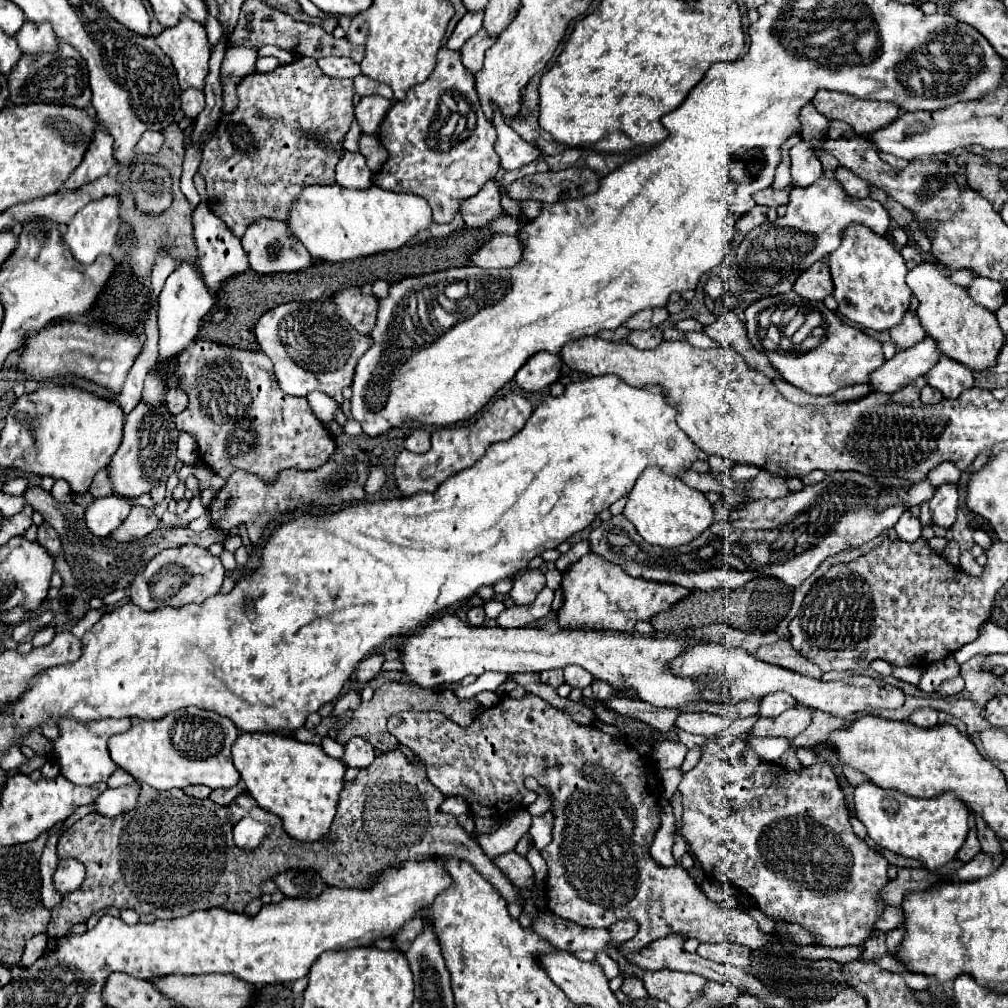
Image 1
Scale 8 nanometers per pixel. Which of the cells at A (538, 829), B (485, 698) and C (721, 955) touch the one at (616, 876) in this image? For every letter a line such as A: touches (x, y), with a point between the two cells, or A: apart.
A: touches (551, 829)
B: touches (495, 704)
C: touches (728, 942)

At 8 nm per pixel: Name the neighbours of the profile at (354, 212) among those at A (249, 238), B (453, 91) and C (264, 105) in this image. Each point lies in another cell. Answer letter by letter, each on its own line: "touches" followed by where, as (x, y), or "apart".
A: touches (298, 241)
B: touches (412, 194)
C: touches (299, 194)

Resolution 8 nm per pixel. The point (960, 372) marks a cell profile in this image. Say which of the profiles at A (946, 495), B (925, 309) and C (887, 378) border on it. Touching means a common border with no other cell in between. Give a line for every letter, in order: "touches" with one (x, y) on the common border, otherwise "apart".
A: apart
B: touches (958, 362)
C: touches (932, 366)

